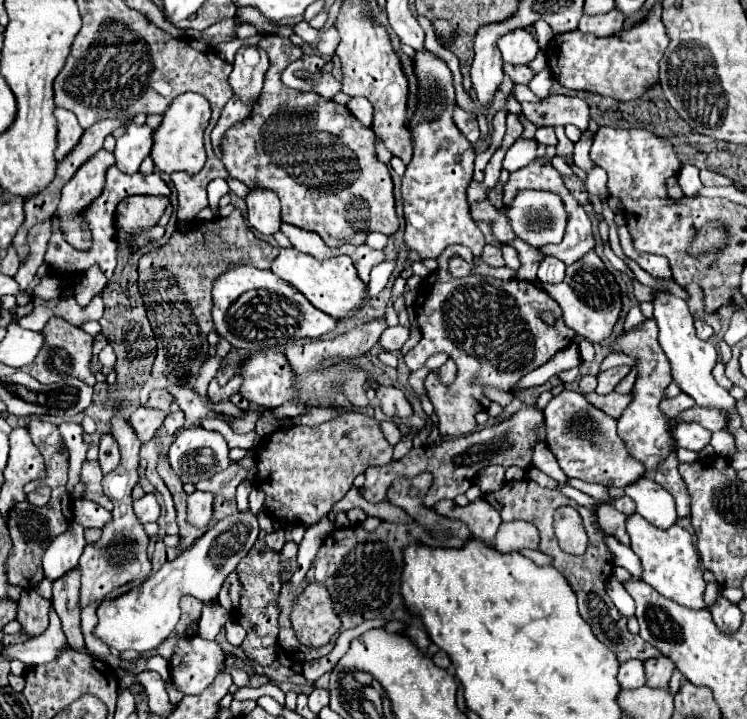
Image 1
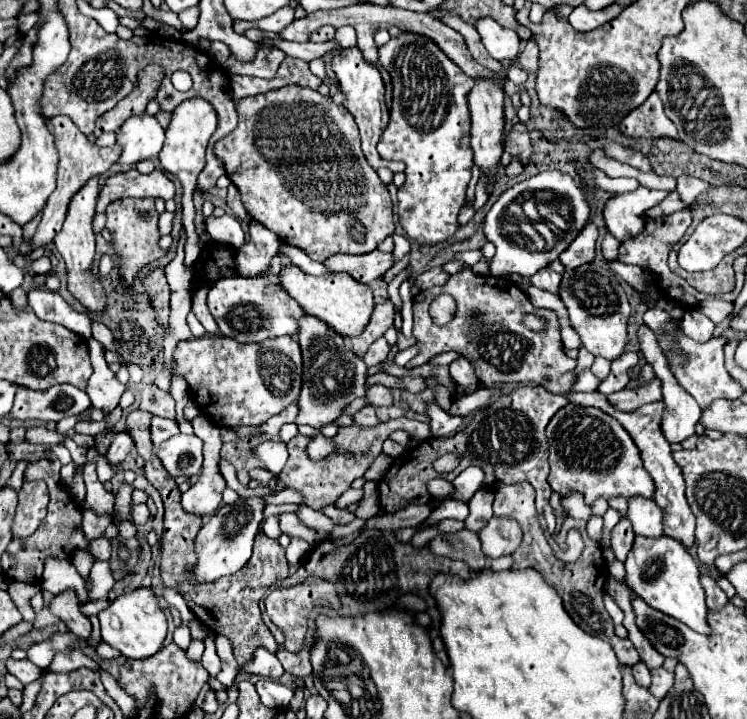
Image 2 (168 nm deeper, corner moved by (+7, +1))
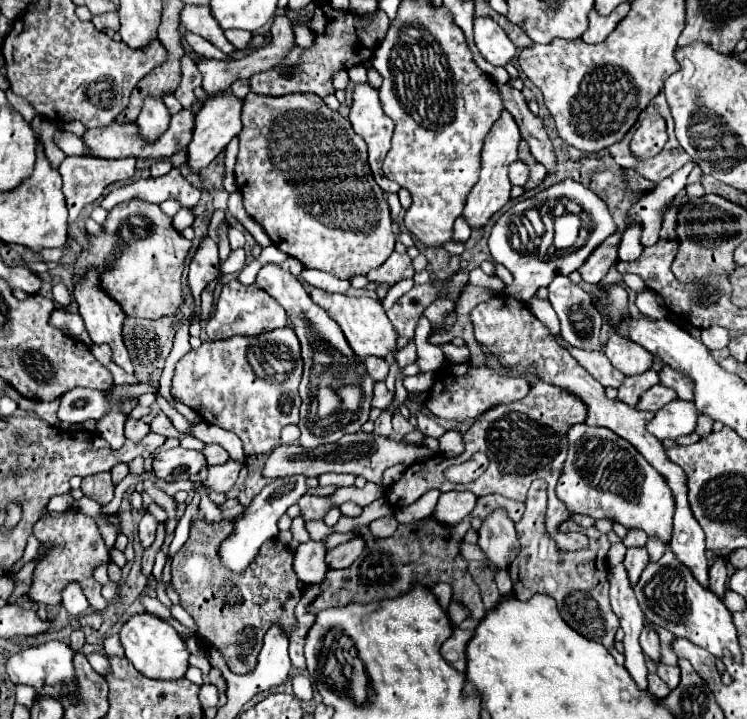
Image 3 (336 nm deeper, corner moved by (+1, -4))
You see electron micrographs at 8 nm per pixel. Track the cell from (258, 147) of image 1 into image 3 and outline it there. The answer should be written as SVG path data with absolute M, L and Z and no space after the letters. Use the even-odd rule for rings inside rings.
M251 92L243 100L241 120L243 120L243 130L239 134L241 142L239 142L239 156L237 156L237 164L235 164L235 182L237 182L237 188L243 194L243 204L245 204L247 214L251 218L255 218L255 222L269 234L269 238L273 240L273 244L281 252L297 258L305 268L317 268L317 270L329 272L329 274L333 274L337 278L349 278L353 274L365 276L369 270L379 268L391 256L393 246L395 246L395 230L393 230L391 210L389 210L385 192L375 182L375 178L371 174L371 168L367 164L365 140L359 134L355 134L355 130L351 128L351 122L347 118L343 118L339 112L333 112L329 106L325 106L325 102L317 94L287 94L287 96L281 96L281 98L273 98L273 96L261 96L261 94L253 94ZM309 118L313 118L313 120L309 120ZM321 134L327 140L321 142L319 140Z

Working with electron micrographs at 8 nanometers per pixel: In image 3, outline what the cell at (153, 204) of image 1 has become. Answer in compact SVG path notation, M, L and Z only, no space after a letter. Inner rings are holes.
M129 200L123 204L117 204L103 224L105 232L103 236L95 238L91 236L93 248L81 252L77 258L77 264L97 264L101 270L101 282L105 284L105 292L113 296L127 316L137 318L151 318L157 320L165 314L175 314L179 310L179 304L183 302L183 290L181 290L181 272L185 266L187 252L191 248L191 242L185 240L171 224L171 218L161 212L157 204L145 202L145 200Z

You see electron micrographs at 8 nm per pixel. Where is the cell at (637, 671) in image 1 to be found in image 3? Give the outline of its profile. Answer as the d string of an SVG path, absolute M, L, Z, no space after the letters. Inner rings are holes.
M649 674L649 692L657 698L665 698L669 694L669 688L665 682L661 682L661 678L657 674Z

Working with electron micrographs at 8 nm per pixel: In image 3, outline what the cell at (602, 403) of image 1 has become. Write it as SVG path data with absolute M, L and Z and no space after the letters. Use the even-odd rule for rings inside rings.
M657 384L657 386L653 386L653 388L649 388L649 390L645 390L643 394L641 394L641 398L639 398L639 402L637 402L637 410L649 410L649 412L657 412L659 408L663 408L669 400L673 400L673 398L677 398L677 394L675 394L675 390L673 388L667 388L667 386L661 386L661 384Z

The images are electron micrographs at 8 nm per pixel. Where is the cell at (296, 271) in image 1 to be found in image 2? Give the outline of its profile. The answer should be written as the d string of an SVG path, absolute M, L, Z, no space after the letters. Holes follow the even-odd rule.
M291 265L291 267L283 267L283 271L279 273L279 283L307 313L323 319L343 337L361 335L363 327L367 327L371 319L373 293L369 285L363 285L351 279L347 273L333 273L329 277L313 277L303 273L299 267Z

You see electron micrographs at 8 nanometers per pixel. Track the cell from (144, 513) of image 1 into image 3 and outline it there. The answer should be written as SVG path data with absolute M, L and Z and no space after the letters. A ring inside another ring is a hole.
M145 514L145 516L141 518L141 522L139 522L139 540L141 540L141 544L143 544L145 548L149 548L151 542L155 540L155 528L157 528L155 516Z

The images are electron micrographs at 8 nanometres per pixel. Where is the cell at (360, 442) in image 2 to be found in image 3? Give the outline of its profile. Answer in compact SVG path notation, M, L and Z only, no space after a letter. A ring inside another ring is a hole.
M325 473L319 476L319 486L353 486L356 478L354 474Z

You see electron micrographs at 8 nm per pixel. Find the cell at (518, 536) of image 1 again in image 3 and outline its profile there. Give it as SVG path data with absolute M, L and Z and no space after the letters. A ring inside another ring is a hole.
M501 510L489 514L479 528L479 546L483 546L489 562L497 568L507 568L517 558L521 546L515 522Z

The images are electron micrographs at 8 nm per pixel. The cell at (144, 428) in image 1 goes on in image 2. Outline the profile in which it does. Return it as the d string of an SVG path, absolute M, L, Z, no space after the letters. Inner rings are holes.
M121 431L121 433L115 437L115 441L111 443L111 447L109 447L107 455L105 455L107 463L109 463L109 465L119 465L119 463L123 463L125 457L127 457L127 453L133 449L133 445L135 445L135 443L133 443L133 439L129 437L129 433Z

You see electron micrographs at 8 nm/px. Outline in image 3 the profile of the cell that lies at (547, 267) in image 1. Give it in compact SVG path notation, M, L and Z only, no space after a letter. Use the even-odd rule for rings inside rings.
M557 276L549 286L549 302L553 310L557 312L561 320L561 336L565 342L569 342L575 348L585 348L585 350L599 350L599 332L603 326L603 316L593 308L591 304L591 294L583 290L581 286L573 284L567 276Z

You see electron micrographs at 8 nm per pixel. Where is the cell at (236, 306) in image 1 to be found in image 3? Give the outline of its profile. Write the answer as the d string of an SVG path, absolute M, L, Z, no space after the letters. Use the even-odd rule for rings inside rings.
M231 280L223 284L219 300L217 300L217 314L211 320L207 320L205 330L211 340L227 340L235 334L259 336L259 334L271 332L275 328L285 328L285 326L287 326L287 312L285 308L281 308L281 304L273 296L257 288L255 284L245 286L239 280Z

